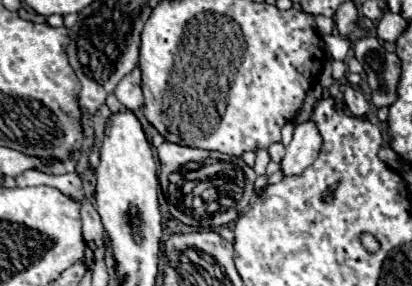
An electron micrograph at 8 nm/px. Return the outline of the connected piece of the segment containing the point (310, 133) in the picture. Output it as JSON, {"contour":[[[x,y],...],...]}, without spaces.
{"contour":[[[312,121],[296,125],[294,137],[292,137],[290,145],[286,147],[284,159],[280,161],[282,175],[284,177],[302,175],[304,169],[316,161],[320,145],[322,145],[322,137]]]}

